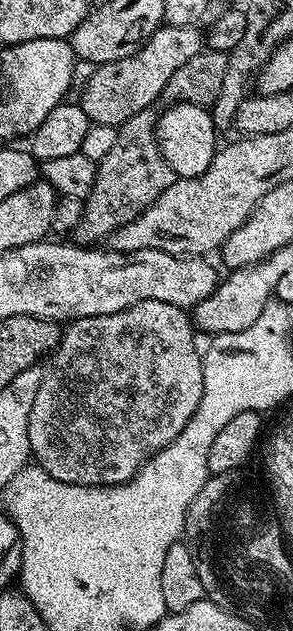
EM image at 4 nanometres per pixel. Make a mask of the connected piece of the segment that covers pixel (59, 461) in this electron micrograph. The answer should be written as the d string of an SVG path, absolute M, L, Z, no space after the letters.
M141 301L129 309L121 309L117 313L105 313L97 317L85 317L66 324L62 332L59 346L43 367L41 386L37 388L37 397L33 400L33 409L29 409L29 445L34 462L51 479L69 485L85 485L86 487L111 487L115 483L128 483L139 470L152 459L165 445L172 443L185 429L189 417L197 413L197 405L201 405L203 392L203 357L201 347L195 344L197 332L192 324L191 316L184 308L169 305L165 301Z

